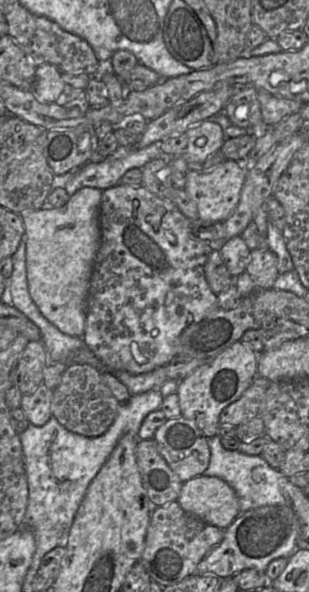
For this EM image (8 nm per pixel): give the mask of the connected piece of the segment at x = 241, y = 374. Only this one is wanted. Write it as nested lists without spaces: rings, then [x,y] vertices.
[[[239,340],[181,380],[175,392],[181,416],[193,421],[206,438],[217,435],[221,411],[239,399],[258,375],[258,354]]]

